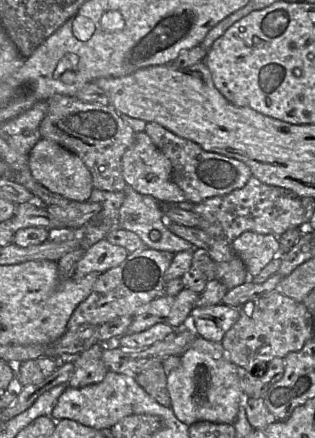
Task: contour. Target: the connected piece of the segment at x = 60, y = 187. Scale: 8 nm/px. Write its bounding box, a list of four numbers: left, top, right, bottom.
[29,138,93,202]

